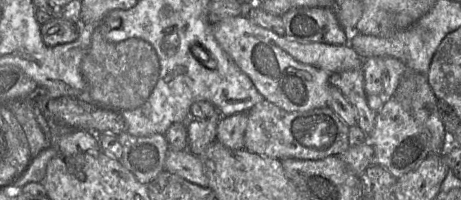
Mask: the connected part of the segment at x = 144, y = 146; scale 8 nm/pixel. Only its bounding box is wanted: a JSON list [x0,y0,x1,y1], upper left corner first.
[117,132,169,184]

